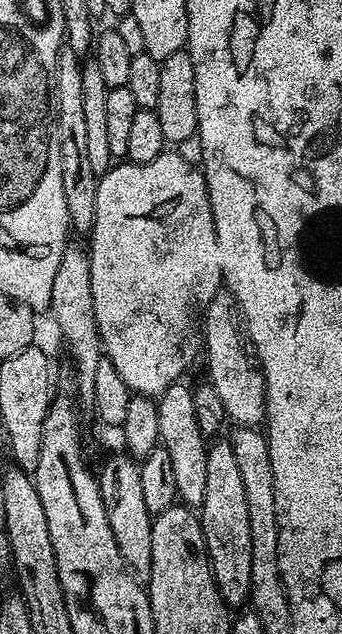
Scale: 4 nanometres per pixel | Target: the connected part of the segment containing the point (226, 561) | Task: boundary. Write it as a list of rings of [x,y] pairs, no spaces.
[[[231,441],[212,442],[206,452],[206,496],[198,507],[200,527],[204,533],[204,543],[208,559],[212,565],[212,575],[225,606],[244,608],[252,596],[250,580],[250,508],[246,508],[246,488],[242,485],[242,475],[234,457]]]

